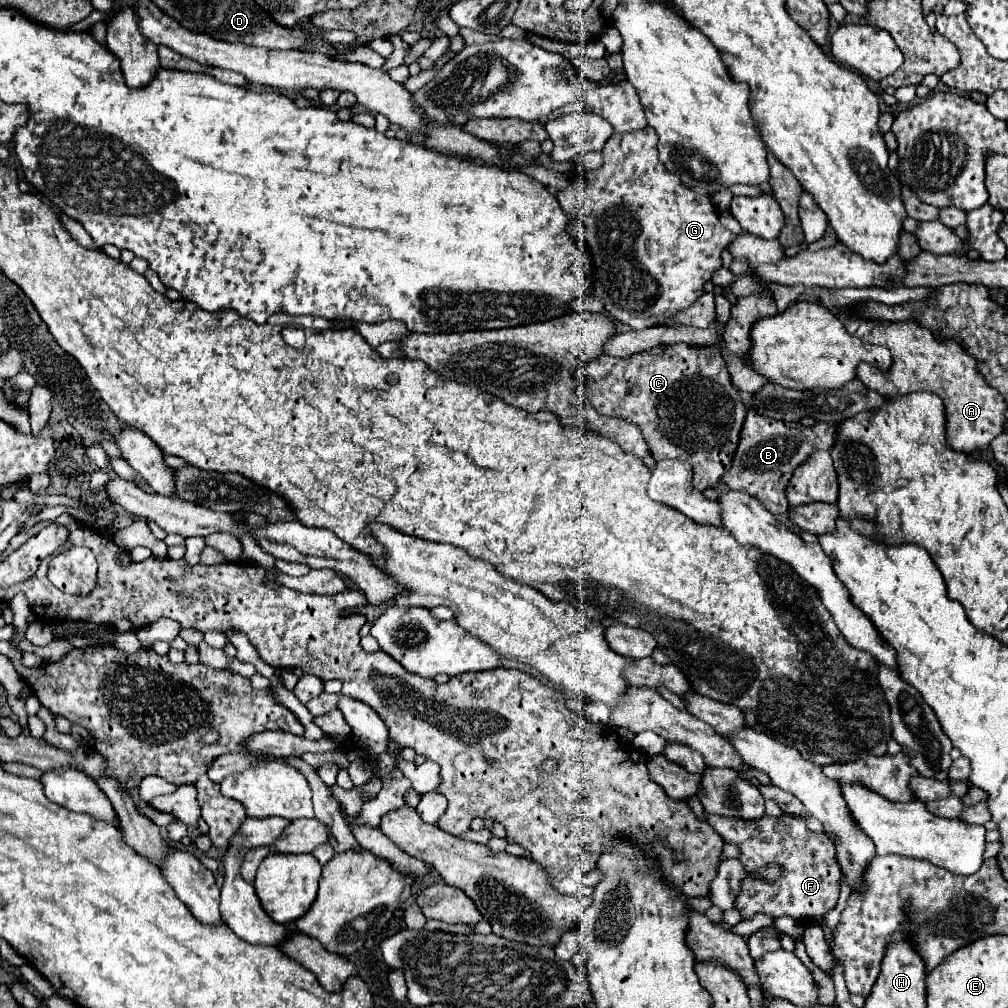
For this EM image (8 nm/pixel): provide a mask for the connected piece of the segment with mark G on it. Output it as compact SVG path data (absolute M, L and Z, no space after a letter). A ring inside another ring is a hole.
M652 128L614 134L602 150L602 166L598 170L580 170L576 186L558 192L562 210L572 218L568 232L580 244L580 250L592 260L594 282L592 296L604 304L610 318L634 328L652 328L694 304L702 294L712 272L722 266L720 252L736 238L734 232L720 224L718 210L708 196L698 196L680 184L658 160L656 132Z

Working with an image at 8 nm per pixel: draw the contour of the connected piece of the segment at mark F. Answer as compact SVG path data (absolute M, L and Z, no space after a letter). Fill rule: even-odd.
M706 814L706 820L726 844L734 844L740 848L738 860L742 862L746 872L760 870L770 862L776 862L784 868L782 882L776 884L758 882L752 876L746 876L740 882L736 910L742 914L742 918L750 918L756 912L766 912L772 918L780 918L788 914L794 920L802 922L806 918L824 916L836 906L840 894L840 866L836 860L834 844L828 836L812 834L804 822L788 814L784 814L782 818L764 816L752 822Z

